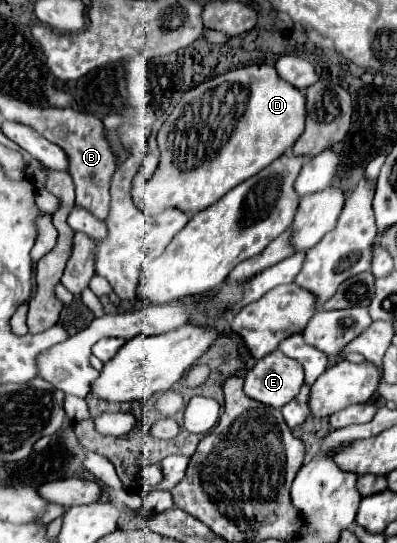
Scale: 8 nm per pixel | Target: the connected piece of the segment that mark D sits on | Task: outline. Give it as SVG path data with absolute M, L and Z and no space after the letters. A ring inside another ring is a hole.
M272 65L240 67L190 89L166 119L168 129L158 131L160 163L154 175L146 181L134 177L136 207L148 215L170 207L184 213L210 207L296 143L304 129L304 103L304 93L286 85Z

